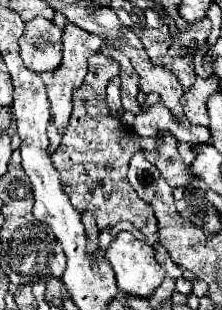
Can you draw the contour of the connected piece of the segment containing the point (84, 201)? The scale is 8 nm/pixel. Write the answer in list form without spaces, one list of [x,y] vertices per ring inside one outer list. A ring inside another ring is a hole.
[[[96,53],[88,59],[88,75],[84,79],[84,85],[76,89],[72,119],[68,123],[68,131],[64,133],[58,151],[52,155],[52,163],[60,173],[60,185],[72,199],[72,205],[78,211],[92,211],[100,231],[112,229],[120,221],[130,221],[144,235],[152,235],[158,231],[154,211],[136,195],[136,191],[126,179],[130,157],[136,151],[146,149],[152,161],[164,159],[164,162],[155,162],[154,165],[172,188],[190,185],[194,171],[180,159],[178,139],[172,133],[164,131],[160,137],[140,137],[138,133],[132,133],[130,127],[124,125],[120,119],[114,119],[110,115],[110,109],[106,105],[106,85],[118,73],[120,65],[110,57],[104,57],[102,53]],[[162,137],[164,149],[160,141]],[[162,151],[164,157],[160,157]]]

